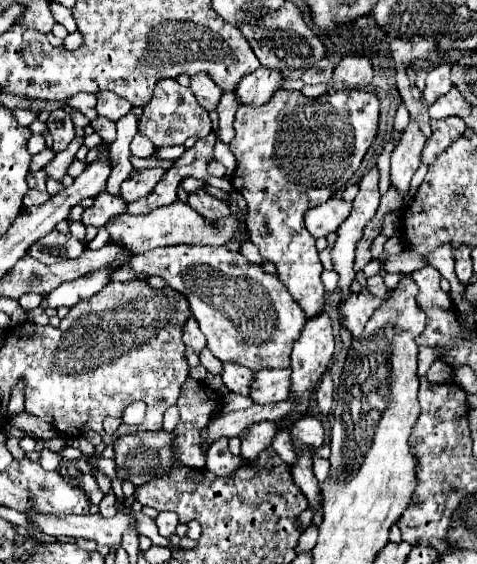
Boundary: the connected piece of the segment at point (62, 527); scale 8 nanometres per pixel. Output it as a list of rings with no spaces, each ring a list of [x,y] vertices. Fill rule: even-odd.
[[[117,512],[113,518],[103,518],[97,514],[85,514],[85,516],[69,516],[69,518],[49,518],[39,514],[29,514],[29,518],[41,528],[41,532],[51,536],[73,536],[73,538],[87,538],[95,540],[99,546],[119,548],[123,532],[129,528],[135,528],[135,518]]]

